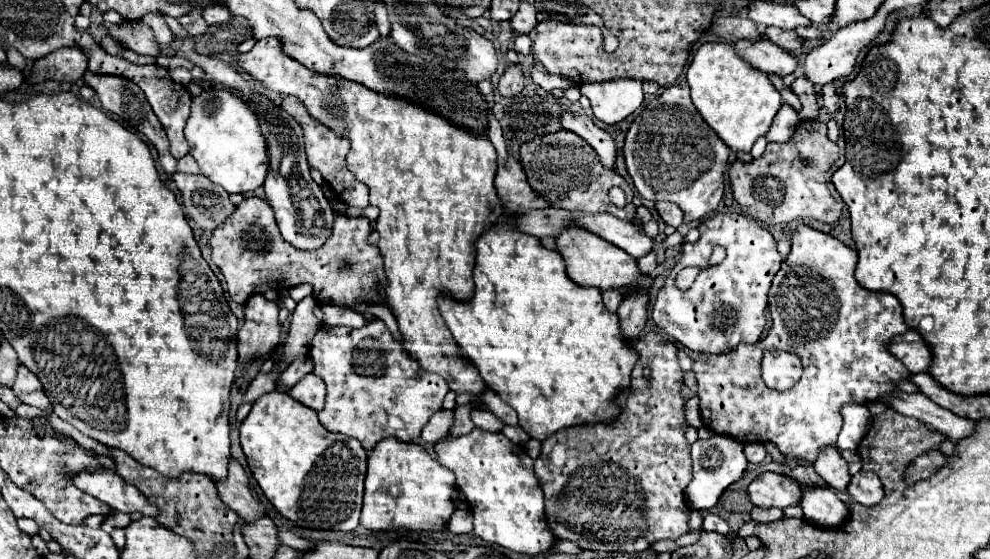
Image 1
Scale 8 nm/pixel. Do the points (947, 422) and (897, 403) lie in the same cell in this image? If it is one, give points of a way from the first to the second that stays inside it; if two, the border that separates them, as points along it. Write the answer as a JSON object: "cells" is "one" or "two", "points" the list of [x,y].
{"cells":"one","points":[[941,412],[913,404],[900,404]]}

